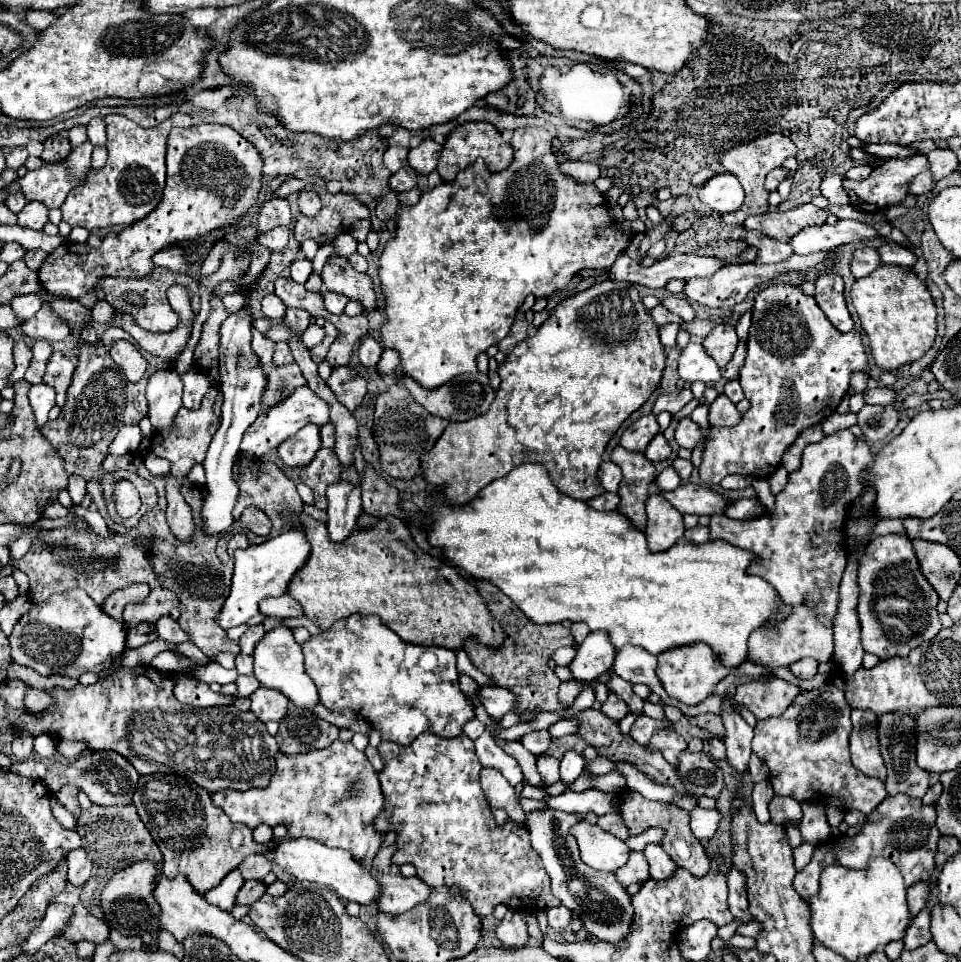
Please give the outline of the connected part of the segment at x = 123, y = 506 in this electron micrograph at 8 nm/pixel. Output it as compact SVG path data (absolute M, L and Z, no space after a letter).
M119 481L115 485L113 497L115 497L115 503L117 503L117 513L121 517L133 517L141 507L139 493L133 487L133 483L129 483L129 481Z

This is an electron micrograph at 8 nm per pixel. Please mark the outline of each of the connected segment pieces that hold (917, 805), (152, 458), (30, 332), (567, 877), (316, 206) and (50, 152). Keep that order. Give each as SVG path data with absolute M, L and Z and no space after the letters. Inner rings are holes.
M895 795L895 797L885 797L883 803L869 815L869 821L863 825L863 829L855 837L839 837L839 839L829 839L821 845L815 847L813 857L809 865L803 871L797 871L795 875L795 891L807 899L809 895L819 891L819 873L823 871L825 865L847 865L851 869L867 869L869 857L885 857L891 859L903 879L905 885L913 885L917 881L925 881L931 877L935 869L935 851L937 851L937 841L939 841L939 829L935 825L935 807L933 805L923 805L921 799L909 799L907 795Z
M149 451L145 455L144 464L153 475L167 474L171 467L171 463L169 463L169 461L157 457L152 451Z
M43 303L41 311L37 311L35 317L31 317L29 321L25 321L21 325L23 333L27 337L33 339L45 339L45 341L63 341L69 337L69 327L65 327L65 323L61 323L61 319L53 319L53 315L49 315L49 311L45 311L45 307L49 307L47 303Z
M547 809L527 813L531 847L539 853L545 865L545 871L551 877L553 895L561 901L561 905L581 919L583 929L591 937L617 945L631 933L633 915L635 915L633 905L631 905L631 895L627 893L627 887L615 879L613 873L597 871L581 861L577 843L569 835L569 829L573 827L573 823L577 823L577 819L579 817L573 813L547 811Z
M299 193L299 211L307 217L315 217L321 211L321 199L317 197L317 193Z
M61 135L49 137L43 145L45 145L45 149L43 149L41 159L43 159L45 163L61 163L61 161L65 161L67 155L71 153L71 143L69 143L69 139L65 139L65 137L61 137Z

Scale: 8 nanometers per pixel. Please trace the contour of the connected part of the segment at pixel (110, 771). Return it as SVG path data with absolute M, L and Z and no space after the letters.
M103 749L103 751L87 751L85 755L81 755L75 761L69 761L69 763L49 765L47 775L45 775L45 785L49 787L51 793L57 793L63 785L71 783L77 789L85 791L93 805L109 807L109 805L127 805L127 803L131 803L133 791L137 787L137 779L139 779L139 773L133 769L133 765L125 757L117 755L115 751Z

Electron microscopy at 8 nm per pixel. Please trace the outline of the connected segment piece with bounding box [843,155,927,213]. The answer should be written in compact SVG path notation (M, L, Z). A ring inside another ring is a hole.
M913 155L907 159L887 159L883 165L875 167L873 173L863 181L843 179L843 187L847 189L851 205L855 209L865 211L865 213L875 213L875 211L883 211L883 209L893 207L893 205L901 205L905 201L905 197L909 195L911 179L925 169L927 169L927 157L925 155Z

